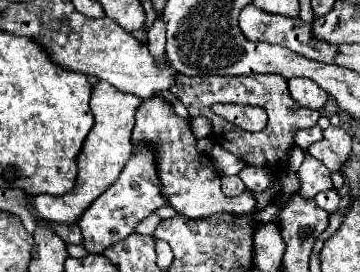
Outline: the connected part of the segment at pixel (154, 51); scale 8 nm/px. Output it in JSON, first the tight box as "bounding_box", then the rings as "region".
{"bounding_box":[148,18,166,60],"region":[[[158,18],[152,24],[152,30],[148,32],[148,50],[150,54],[158,60],[164,56],[164,44],[166,44],[166,34],[164,34],[164,22],[162,18]]]}

